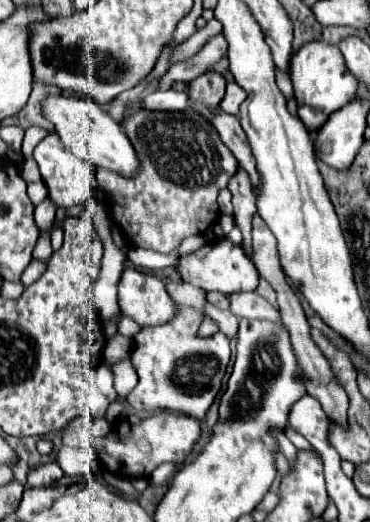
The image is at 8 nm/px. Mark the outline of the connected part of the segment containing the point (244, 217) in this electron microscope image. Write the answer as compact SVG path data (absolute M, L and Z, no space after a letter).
M238 168L236 176L232 176L232 180L228 182L228 190L232 192L232 204L234 204L234 218L238 228L242 230L242 248L248 256L252 256L252 248L250 248L250 230L252 230L252 218L256 214L256 194L252 190L250 178L244 172L244 168Z

